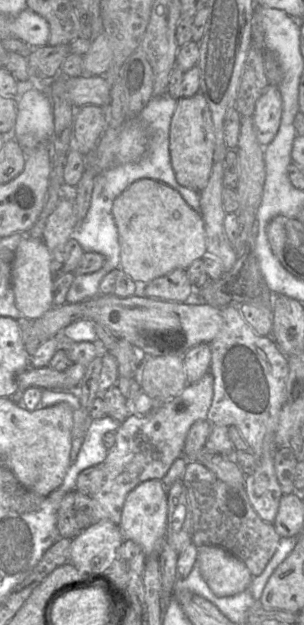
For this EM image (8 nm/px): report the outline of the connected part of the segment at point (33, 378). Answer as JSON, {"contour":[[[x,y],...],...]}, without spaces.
{"contour":[[[48,366],[26,368],[17,375],[16,380],[18,390],[23,391],[30,387],[75,391],[75,387],[78,385],[67,378],[64,371],[57,371]]]}

